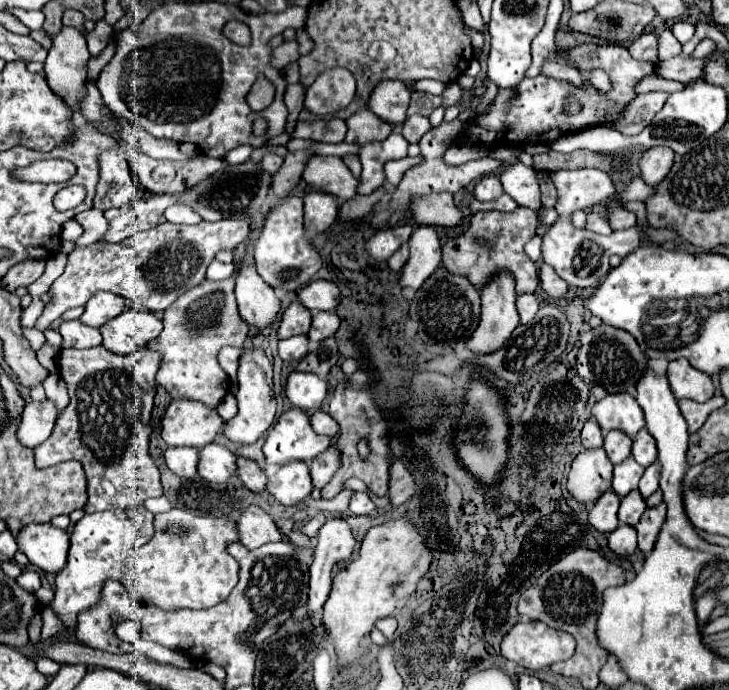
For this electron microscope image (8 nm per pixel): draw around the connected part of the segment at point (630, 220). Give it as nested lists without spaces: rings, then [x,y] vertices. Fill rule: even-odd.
[[[614,204],[608,210],[608,224],[612,230],[624,230],[624,228],[636,226],[636,216],[628,212],[622,204]]]

